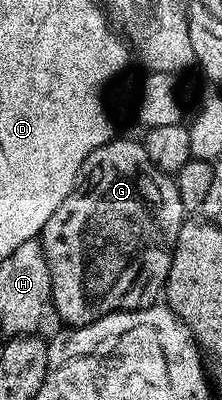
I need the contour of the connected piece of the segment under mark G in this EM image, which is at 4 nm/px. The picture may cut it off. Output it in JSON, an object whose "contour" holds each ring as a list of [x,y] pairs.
{"contour":[[[113,137],[86,157],[80,174],[82,178],[72,188],[66,201],[54,209],[50,221],[46,221],[38,236],[50,265],[51,306],[56,306],[64,322],[61,324],[69,328],[85,327],[110,313],[140,311],[143,307],[153,306],[161,298],[170,273],[176,238],[180,226],[186,222],[175,178],[156,168],[139,138]]]}

